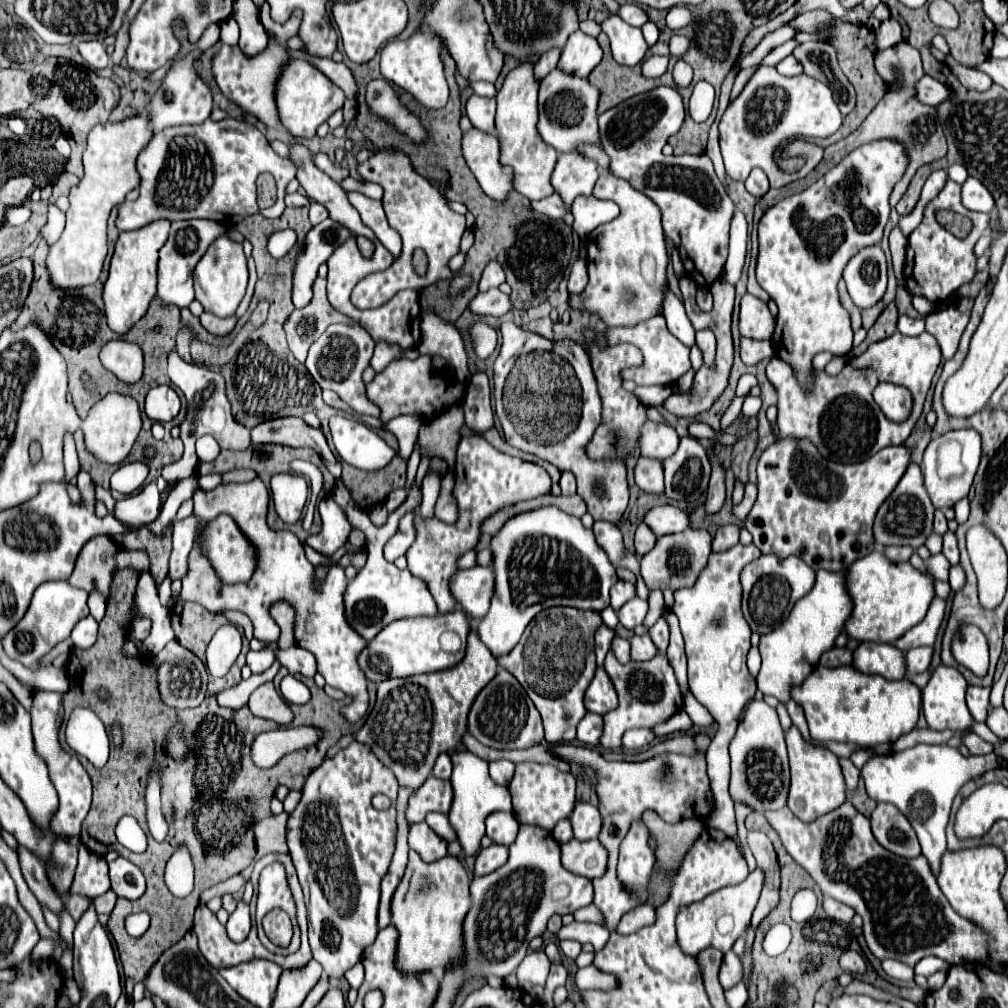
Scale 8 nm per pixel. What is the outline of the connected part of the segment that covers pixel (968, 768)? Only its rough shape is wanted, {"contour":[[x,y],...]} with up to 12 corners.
{"contour":[[948,744],[870,758],[872,800],[894,804],[938,874],[954,796],[998,766]]}

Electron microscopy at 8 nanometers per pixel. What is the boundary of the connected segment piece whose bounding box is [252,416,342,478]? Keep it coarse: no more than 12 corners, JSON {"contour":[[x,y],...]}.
{"contour":[[302,418],[264,420],[252,442],[314,448],[334,478],[342,466],[322,430]]}

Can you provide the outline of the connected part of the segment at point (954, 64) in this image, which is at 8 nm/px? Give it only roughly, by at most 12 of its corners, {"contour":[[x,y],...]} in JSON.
{"contour":[[946,58],[952,74],[966,86],[984,92],[992,86],[988,74]]}

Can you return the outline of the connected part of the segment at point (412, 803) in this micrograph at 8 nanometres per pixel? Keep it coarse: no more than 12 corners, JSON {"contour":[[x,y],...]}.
{"contour":[[430,776],[406,806],[408,826],[448,812],[452,784]]}

